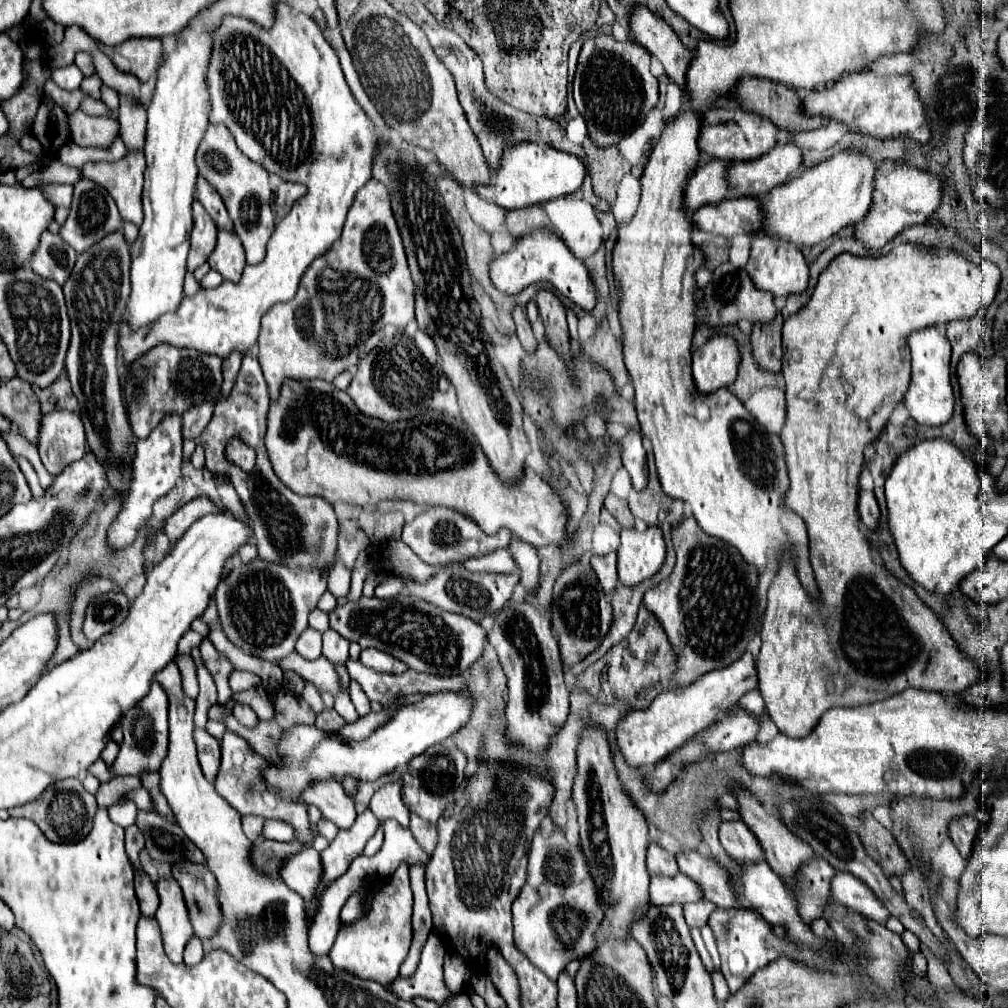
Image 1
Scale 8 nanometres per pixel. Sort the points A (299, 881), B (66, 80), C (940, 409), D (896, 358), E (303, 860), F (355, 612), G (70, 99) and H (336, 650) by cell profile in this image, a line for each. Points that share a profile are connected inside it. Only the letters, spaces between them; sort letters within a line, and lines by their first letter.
A E
B
C
D
F
G
H

